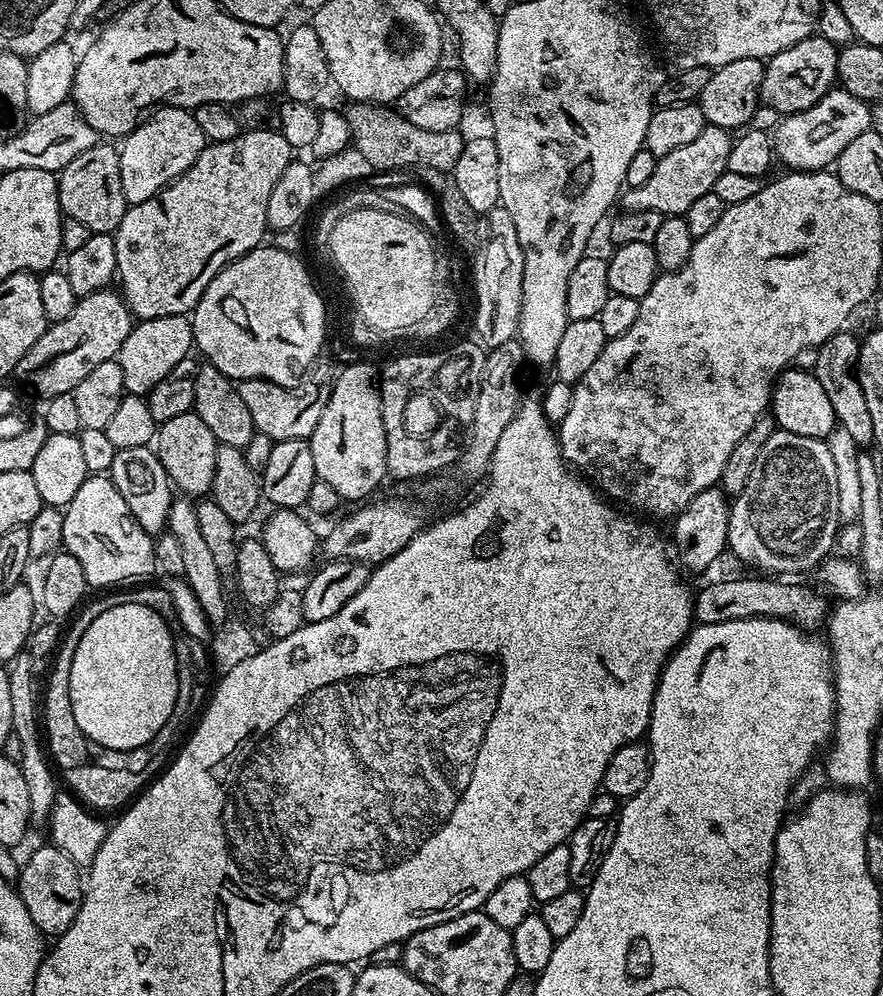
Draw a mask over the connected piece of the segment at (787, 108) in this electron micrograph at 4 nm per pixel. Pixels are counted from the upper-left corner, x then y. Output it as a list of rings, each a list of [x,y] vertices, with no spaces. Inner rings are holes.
[[[819,34],[808,35],[802,42],[774,54],[764,66],[764,81],[760,87],[763,103],[769,104],[779,114],[801,112],[814,106],[814,102],[832,91],[837,83],[837,55],[837,45],[831,44]]]

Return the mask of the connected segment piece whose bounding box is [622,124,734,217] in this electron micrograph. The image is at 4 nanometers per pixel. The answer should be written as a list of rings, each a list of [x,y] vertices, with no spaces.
[[[705,124],[702,134],[698,134],[694,142],[678,146],[678,150],[670,150],[670,154],[659,157],[654,174],[650,174],[649,180],[642,182],[642,186],[628,188],[623,193],[623,207],[630,212],[658,212],[661,217],[683,216],[697,198],[702,198],[702,194],[710,194],[714,182],[718,182],[718,178],[728,171],[733,139],[729,129]]]

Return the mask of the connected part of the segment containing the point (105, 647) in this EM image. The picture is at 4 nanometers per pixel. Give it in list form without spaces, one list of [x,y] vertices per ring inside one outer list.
[[[115,603],[84,625],[84,633],[70,662],[70,706],[84,737],[98,742],[98,746],[126,750],[136,744],[144,748],[146,742],[166,726],[166,718],[170,718],[178,698],[176,641],[163,615],[150,606]]]

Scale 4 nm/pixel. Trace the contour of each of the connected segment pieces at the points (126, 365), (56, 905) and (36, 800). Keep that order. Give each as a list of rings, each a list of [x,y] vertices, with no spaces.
[[[187,315],[150,318],[133,323],[130,334],[126,334],[126,342],[122,342],[122,350],[118,357],[122,366],[125,393],[147,397],[148,392],[154,390],[154,386],[158,386],[158,382],[162,382],[162,378],[166,378],[166,374],[170,374],[170,370],[174,370],[174,366],[178,366],[178,362],[189,359],[191,352],[188,351],[193,351],[193,348],[192,322]]]
[[[51,842],[45,844],[45,848],[34,849],[29,854],[28,861],[25,859],[21,863],[18,877],[18,891],[22,902],[26,906],[26,910],[30,914],[30,918],[34,918],[34,926],[38,926],[38,930],[45,937],[59,938],[63,932],[70,930],[70,926],[74,922],[74,918],[84,901],[86,884],[82,879],[81,865],[76,864],[74,858],[70,858],[70,854],[66,854],[61,848],[57,848]]]
[[[21,654],[11,661],[8,677],[10,678],[12,731],[22,738],[23,755],[19,765],[26,778],[26,786],[30,789],[31,823],[33,825],[43,824],[44,826],[49,823],[58,789],[56,789],[56,780],[52,777],[53,769],[50,767],[45,745],[42,743],[42,720],[38,715],[38,688],[36,692],[36,680],[34,678],[36,676],[32,668],[32,660],[28,654]]]

